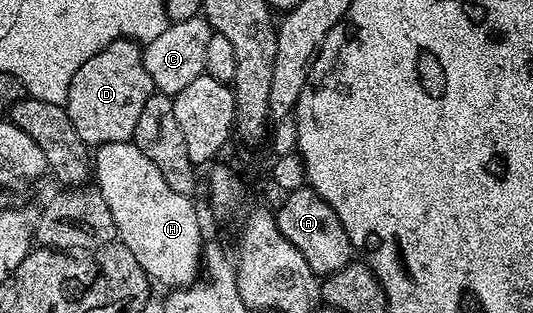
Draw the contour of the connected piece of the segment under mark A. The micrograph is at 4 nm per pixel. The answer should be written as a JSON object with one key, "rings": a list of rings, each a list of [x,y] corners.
{"rings":[[[303,187],[285,194],[281,198],[282,206],[276,209],[280,235],[304,255],[308,267],[318,274],[319,278],[327,277],[329,273],[340,271],[355,256],[356,250],[348,239],[348,231],[344,231],[344,223],[340,223],[340,215],[320,199],[320,195],[309,187]]]}

